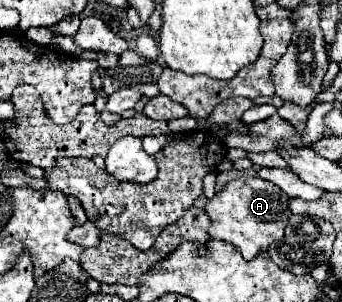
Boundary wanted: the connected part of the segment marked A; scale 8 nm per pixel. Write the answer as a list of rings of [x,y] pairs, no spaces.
[[[243,176],[231,180],[219,194],[215,194],[205,204],[205,212],[211,218],[211,238],[235,246],[245,260],[255,258],[259,252],[265,252],[273,242],[279,242],[279,238],[283,238],[283,230],[291,214],[289,196],[259,176]]]

